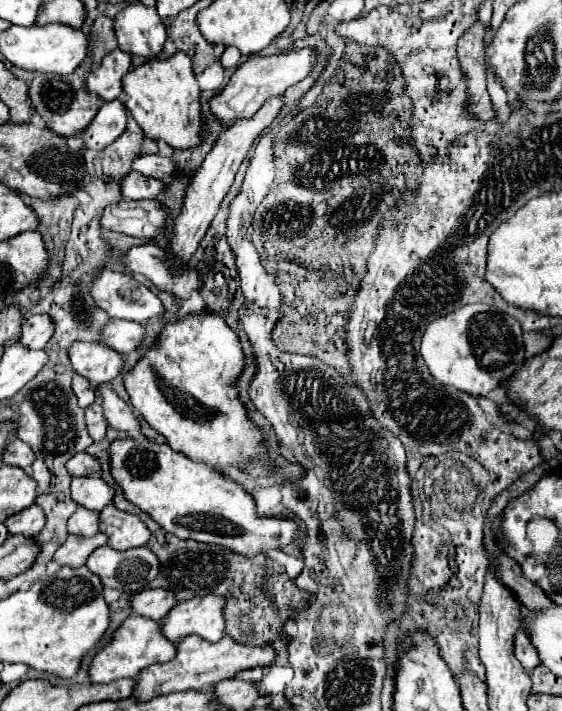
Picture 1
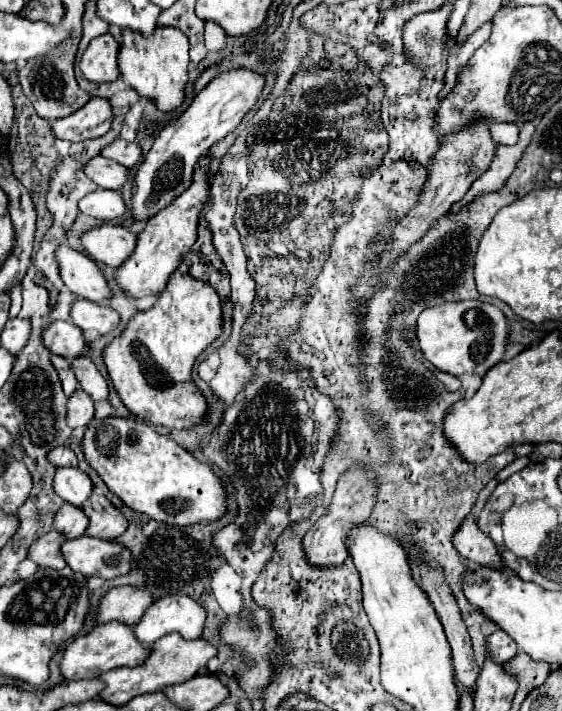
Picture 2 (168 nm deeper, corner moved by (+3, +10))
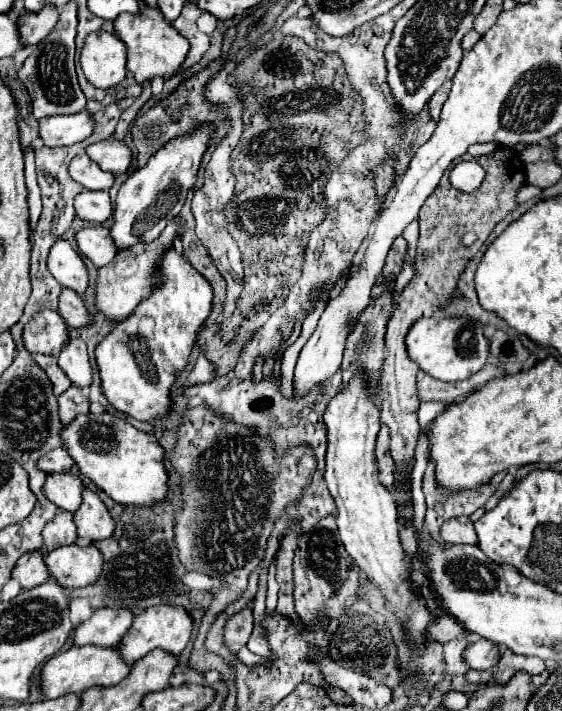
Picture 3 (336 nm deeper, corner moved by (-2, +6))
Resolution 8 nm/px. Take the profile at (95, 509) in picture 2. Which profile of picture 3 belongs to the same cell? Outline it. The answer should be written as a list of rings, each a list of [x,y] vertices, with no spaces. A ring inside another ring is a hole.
[[[84,490],[82,498],[84,498],[82,506],[74,512],[78,536],[86,542],[98,542],[112,536],[112,532],[116,530],[116,524],[106,504],[100,500],[100,496],[92,490]]]

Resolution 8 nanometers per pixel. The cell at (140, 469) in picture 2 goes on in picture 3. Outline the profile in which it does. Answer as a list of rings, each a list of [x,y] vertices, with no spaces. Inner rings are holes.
[[[104,412],[104,414],[80,414],[72,424],[64,426],[62,440],[66,444],[68,454],[82,470],[82,474],[90,478],[100,490],[104,490],[114,502],[124,506],[154,506],[158,502],[166,502],[168,470],[164,466],[164,448],[158,444],[158,440],[152,434],[134,428],[124,418]]]

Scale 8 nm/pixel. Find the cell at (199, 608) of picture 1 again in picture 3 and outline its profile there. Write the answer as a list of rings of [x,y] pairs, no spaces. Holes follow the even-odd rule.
[[[160,604],[160,606],[152,606],[152,608],[146,608],[144,612],[136,614],[132,628],[120,640],[118,648],[120,648],[122,658],[130,664],[140,660],[142,656],[152,652],[154,648],[162,648],[172,654],[180,654],[186,648],[186,644],[190,642],[192,630],[194,630],[194,622],[192,622],[192,616],[188,610],[184,610],[178,604]]]

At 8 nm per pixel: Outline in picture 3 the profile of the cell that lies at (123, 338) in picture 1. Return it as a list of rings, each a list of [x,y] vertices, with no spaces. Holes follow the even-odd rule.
[[[64,288],[62,294],[60,294],[58,314],[66,320],[68,328],[86,328],[92,322],[84,300],[76,292],[72,292],[68,288]]]

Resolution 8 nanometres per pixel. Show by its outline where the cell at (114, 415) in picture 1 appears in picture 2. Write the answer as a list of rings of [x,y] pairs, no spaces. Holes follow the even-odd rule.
[[[77,356],[71,362],[71,368],[75,372],[75,378],[79,380],[81,388],[93,398],[93,400],[107,400],[107,382],[105,378],[99,374],[99,370],[95,368],[95,364],[91,362],[89,356]]]

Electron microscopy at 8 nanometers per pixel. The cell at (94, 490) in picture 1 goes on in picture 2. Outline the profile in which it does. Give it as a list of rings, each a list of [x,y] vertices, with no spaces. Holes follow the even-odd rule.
[[[59,468],[53,478],[53,490],[65,502],[81,506],[93,492],[93,482],[79,468]]]

